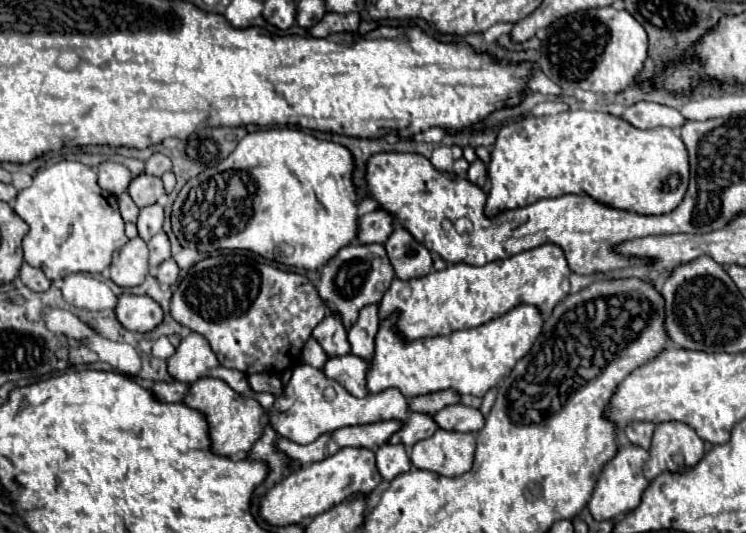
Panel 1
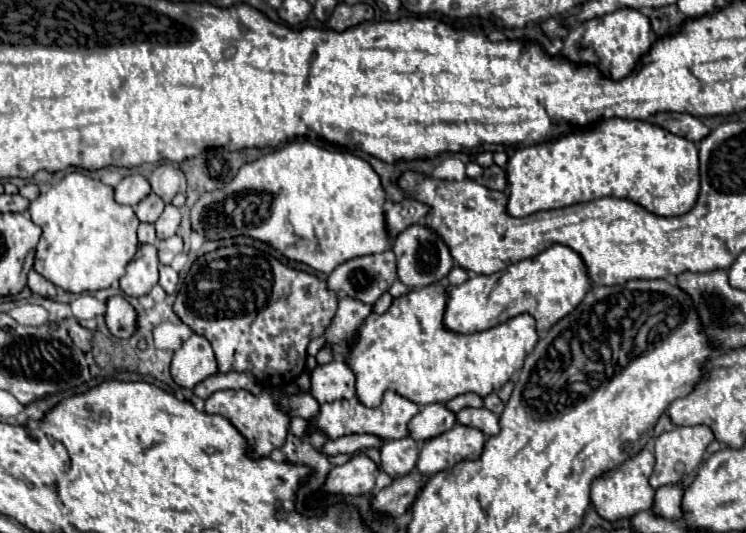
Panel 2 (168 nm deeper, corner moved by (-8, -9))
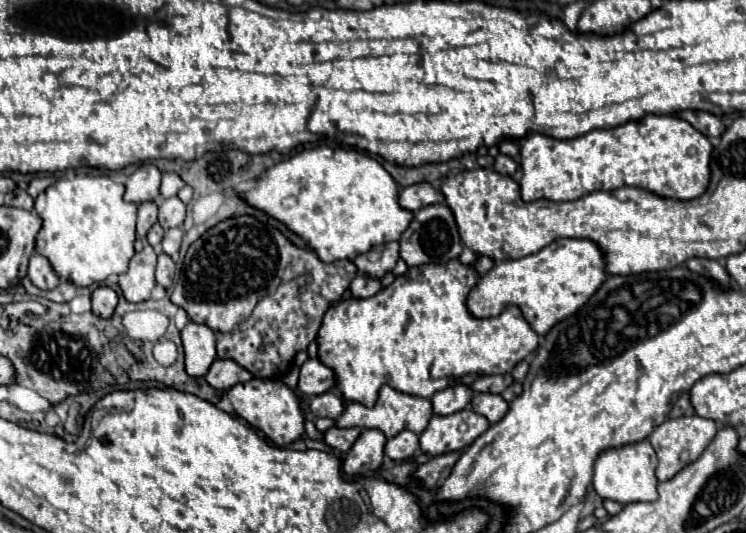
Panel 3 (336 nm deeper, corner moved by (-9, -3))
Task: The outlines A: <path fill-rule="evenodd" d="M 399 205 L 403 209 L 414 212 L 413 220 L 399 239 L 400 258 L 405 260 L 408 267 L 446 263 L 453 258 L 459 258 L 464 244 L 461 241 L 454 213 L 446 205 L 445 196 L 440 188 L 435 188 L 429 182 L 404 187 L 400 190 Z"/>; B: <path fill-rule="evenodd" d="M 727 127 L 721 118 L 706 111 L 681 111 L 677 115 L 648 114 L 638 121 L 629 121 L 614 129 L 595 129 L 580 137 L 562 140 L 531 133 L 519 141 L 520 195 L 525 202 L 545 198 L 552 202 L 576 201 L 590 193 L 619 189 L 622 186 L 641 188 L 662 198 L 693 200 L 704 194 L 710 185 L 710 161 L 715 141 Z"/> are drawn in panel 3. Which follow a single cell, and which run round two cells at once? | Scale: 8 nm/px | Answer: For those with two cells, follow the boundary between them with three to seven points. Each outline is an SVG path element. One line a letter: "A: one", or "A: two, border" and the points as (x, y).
A: two, border (445, 204), (427, 204), (414, 212)
B: two, border (677, 116), (684, 118), (714, 141)

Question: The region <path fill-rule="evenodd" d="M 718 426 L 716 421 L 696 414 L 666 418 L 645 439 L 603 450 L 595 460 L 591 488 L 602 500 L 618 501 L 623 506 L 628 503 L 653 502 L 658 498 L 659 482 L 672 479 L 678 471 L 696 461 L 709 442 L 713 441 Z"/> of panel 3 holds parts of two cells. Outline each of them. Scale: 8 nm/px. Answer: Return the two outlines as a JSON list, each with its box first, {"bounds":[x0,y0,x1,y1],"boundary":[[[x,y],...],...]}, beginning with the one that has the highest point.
[{"bounds":[646,414,719,482],"boundary":[[[696,414],[666,418],[664,423],[656,426],[646,439],[650,441],[657,455],[656,477],[658,481],[665,482],[672,479],[678,471],[681,471],[689,463],[696,461],[705,448],[709,446],[709,442],[713,441],[715,434],[717,434],[718,426],[719,424],[716,421]]]},{"bounds":[591,438,658,506],"boundary":[[[646,438],[637,443],[603,450],[595,460],[591,488],[602,500],[618,501],[623,506],[628,503],[653,502],[658,498],[657,464],[657,455]]]}]

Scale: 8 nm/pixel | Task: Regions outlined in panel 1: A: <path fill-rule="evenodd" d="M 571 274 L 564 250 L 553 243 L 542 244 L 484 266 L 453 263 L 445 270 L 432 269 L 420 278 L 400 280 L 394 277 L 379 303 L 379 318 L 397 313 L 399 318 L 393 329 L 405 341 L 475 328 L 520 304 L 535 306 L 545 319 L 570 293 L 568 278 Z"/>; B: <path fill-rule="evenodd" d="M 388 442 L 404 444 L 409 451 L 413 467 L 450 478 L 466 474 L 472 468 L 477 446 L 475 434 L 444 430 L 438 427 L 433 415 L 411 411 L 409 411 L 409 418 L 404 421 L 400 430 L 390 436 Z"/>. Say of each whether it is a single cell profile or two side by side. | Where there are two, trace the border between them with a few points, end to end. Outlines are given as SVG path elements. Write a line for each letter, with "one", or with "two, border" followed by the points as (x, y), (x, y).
A: one
B: two, border (439, 427), (428, 437), (420, 439), (408, 450)

